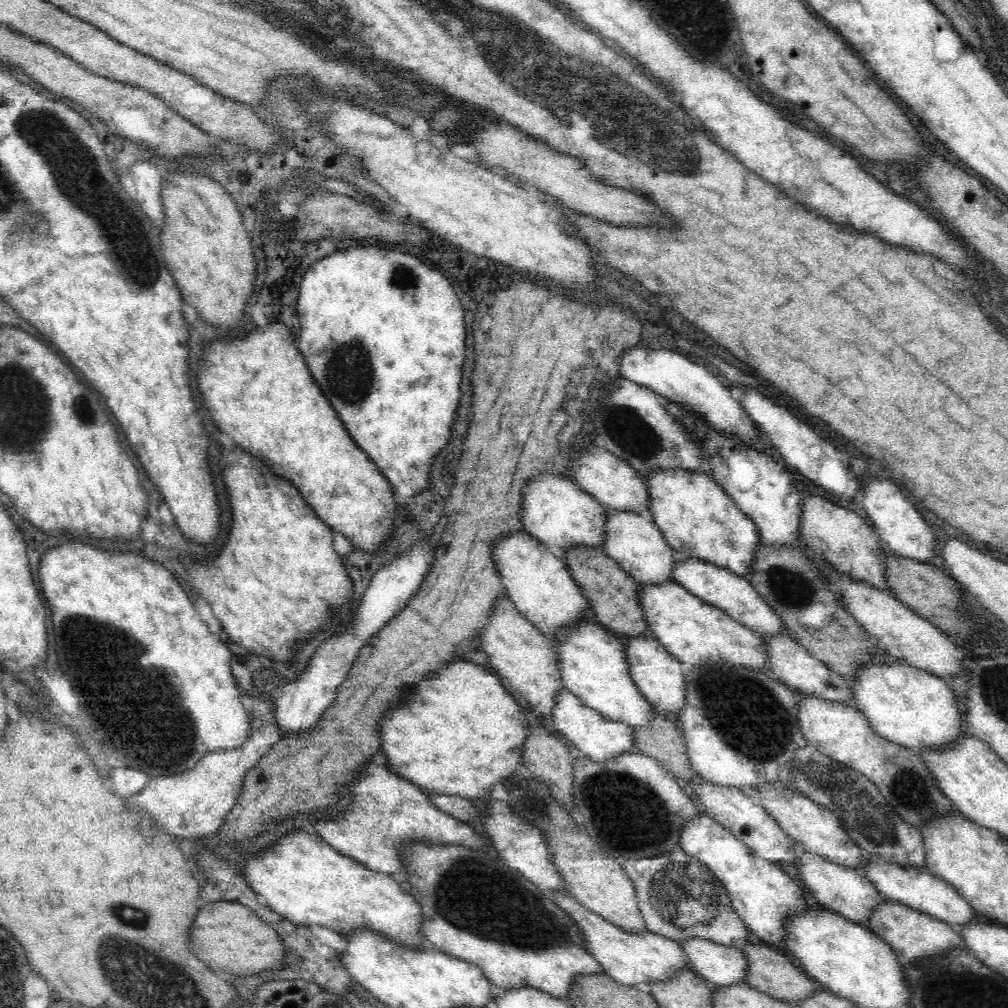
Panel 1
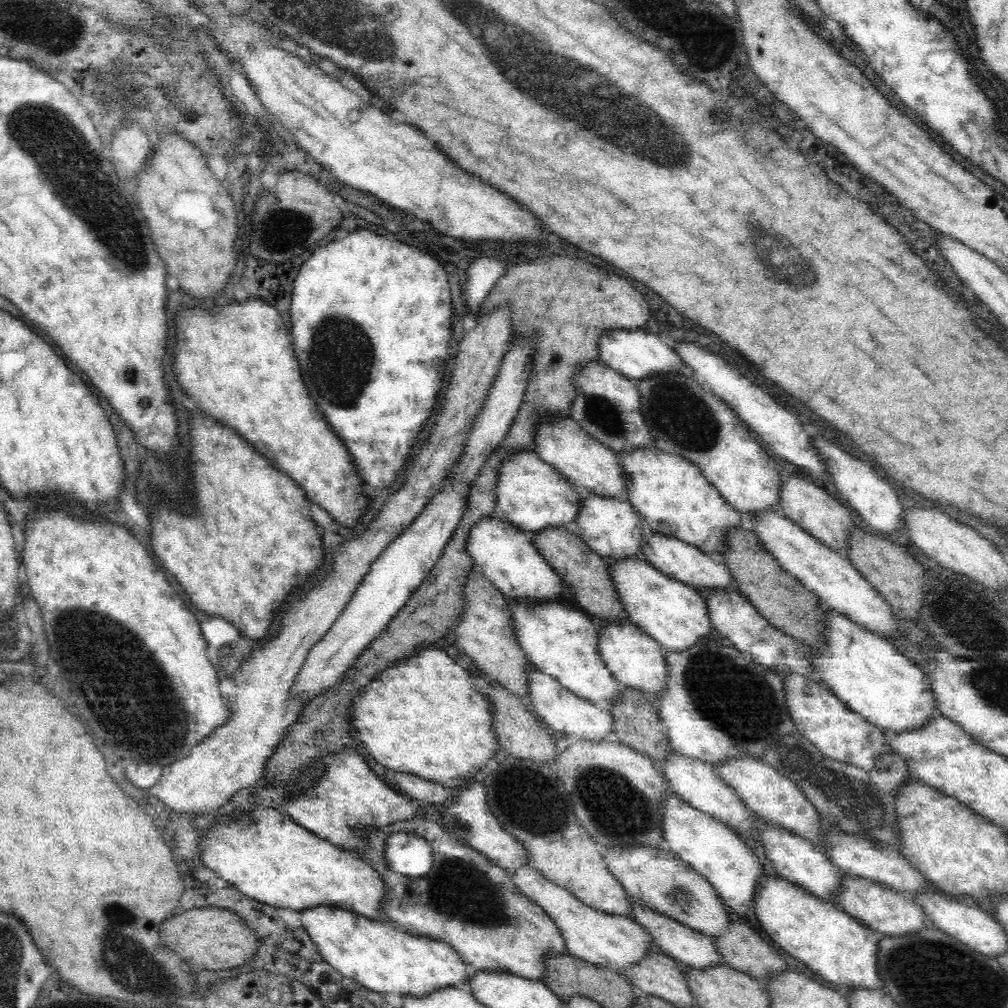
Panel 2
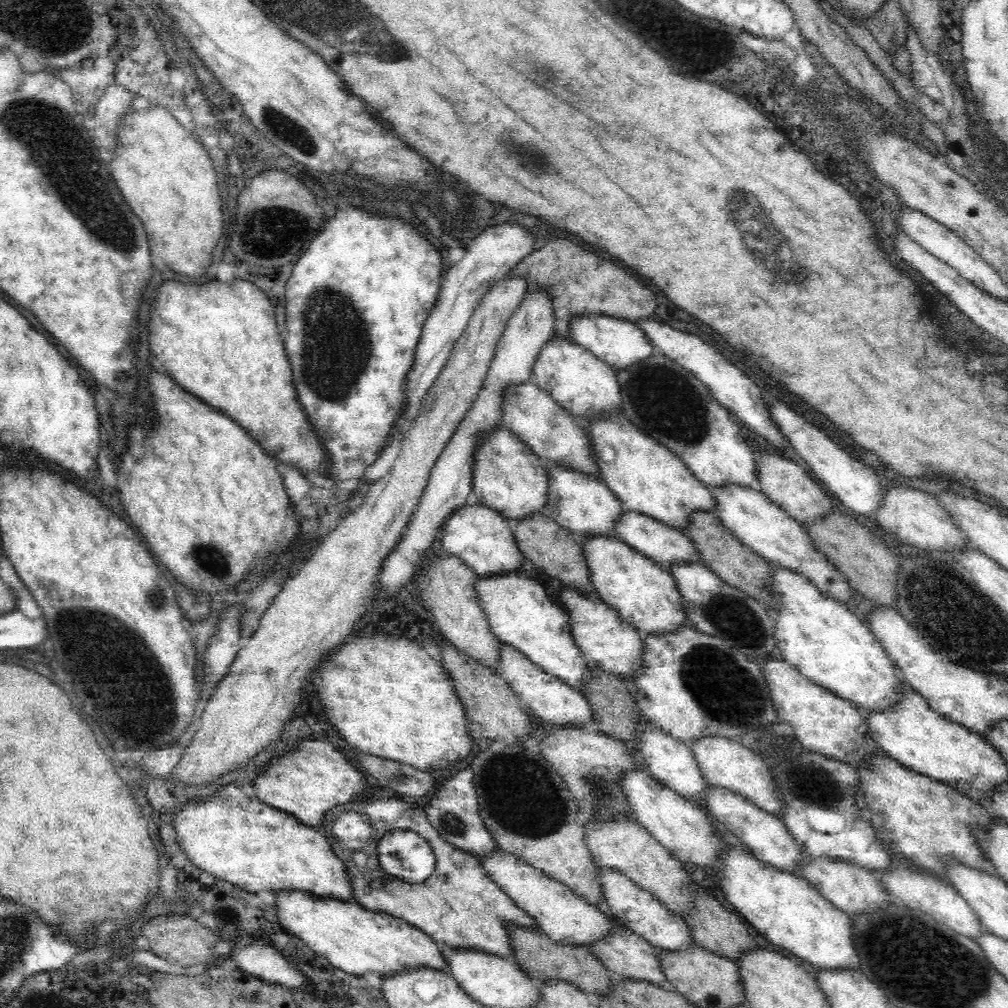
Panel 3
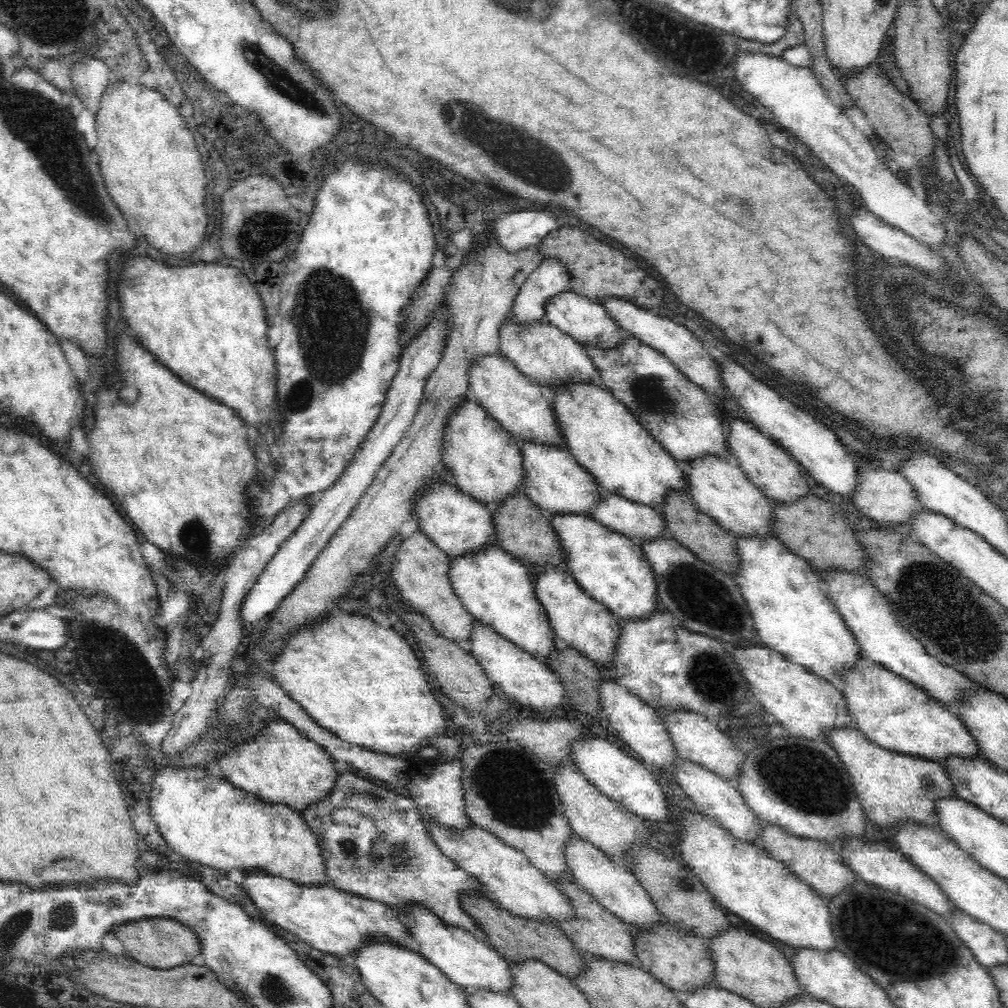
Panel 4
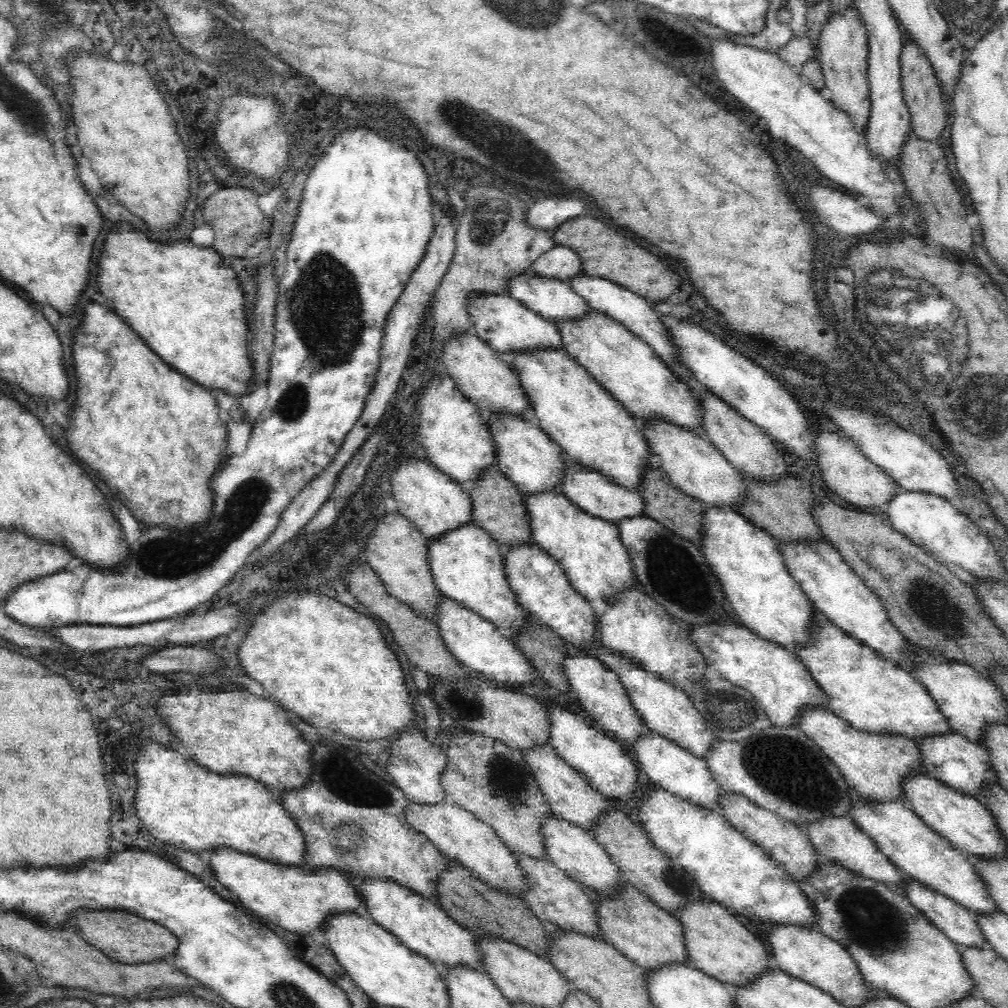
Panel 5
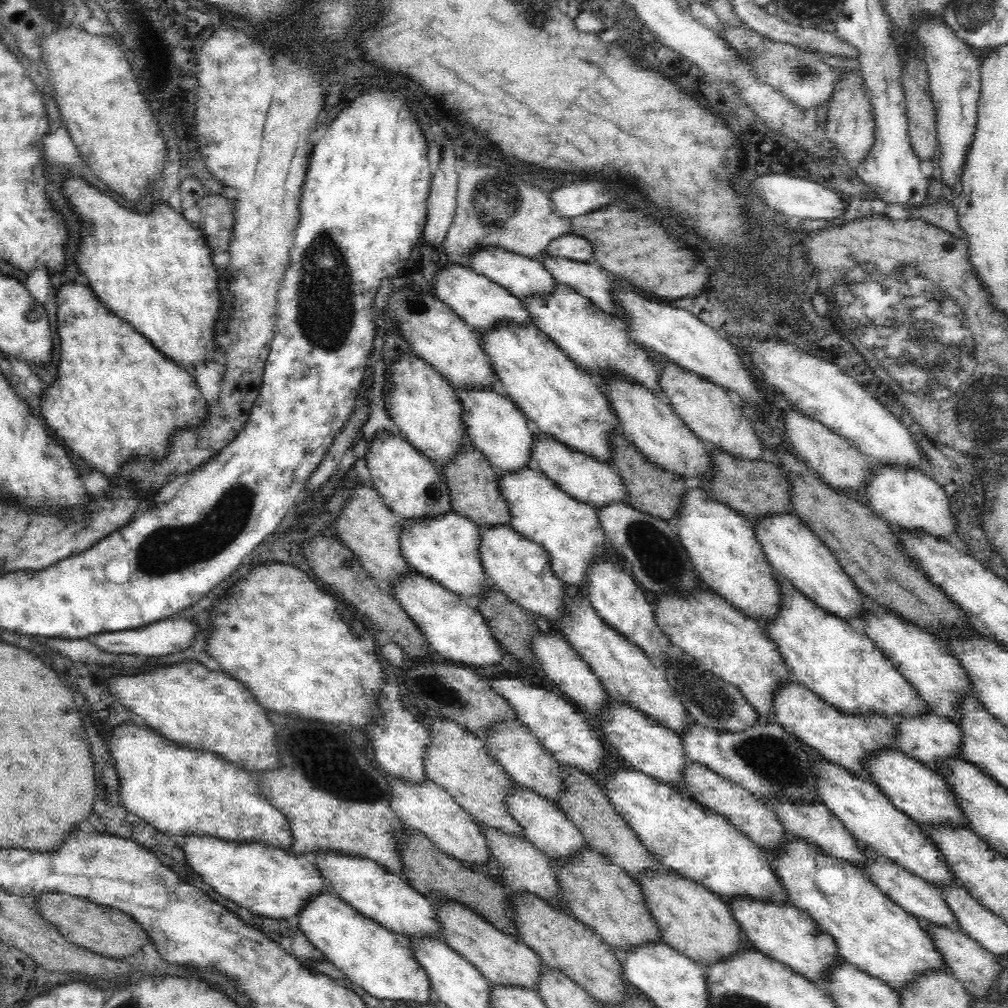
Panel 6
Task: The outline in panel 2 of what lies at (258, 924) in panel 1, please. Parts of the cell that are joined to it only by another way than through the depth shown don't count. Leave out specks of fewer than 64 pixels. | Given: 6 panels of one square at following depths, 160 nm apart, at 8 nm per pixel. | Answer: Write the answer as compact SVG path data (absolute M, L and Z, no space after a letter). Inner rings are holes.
M217 906L196 907L175 914L161 927L159 934L163 943L194 969L232 970L251 961L261 944L254 930L234 910Z

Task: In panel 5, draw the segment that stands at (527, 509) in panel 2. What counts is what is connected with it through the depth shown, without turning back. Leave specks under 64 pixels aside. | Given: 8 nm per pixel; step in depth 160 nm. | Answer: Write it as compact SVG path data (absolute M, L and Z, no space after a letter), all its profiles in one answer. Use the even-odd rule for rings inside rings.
M448 375L436 378L424 388L416 408L416 426L420 428L420 446L428 454L426 459L462 486L474 484L483 468L497 464L495 444L483 411L458 390Z

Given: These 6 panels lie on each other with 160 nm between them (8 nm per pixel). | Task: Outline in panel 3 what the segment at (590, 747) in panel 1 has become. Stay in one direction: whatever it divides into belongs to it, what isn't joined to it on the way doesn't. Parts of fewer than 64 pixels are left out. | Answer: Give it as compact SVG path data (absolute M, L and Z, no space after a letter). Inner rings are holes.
M502 643L499 648L499 665L496 666L496 671L515 692L520 700L520 705L529 708L532 715L542 718L548 724L556 724L556 726L593 728L594 711L592 711L591 705L585 696L582 696L581 691L543 672L536 664L528 660L522 652Z

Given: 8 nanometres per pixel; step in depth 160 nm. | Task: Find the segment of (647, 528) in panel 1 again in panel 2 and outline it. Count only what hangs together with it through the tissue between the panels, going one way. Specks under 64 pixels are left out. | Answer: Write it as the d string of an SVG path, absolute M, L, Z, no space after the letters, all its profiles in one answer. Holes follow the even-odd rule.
M581 491L579 513L575 521L579 528L578 536L601 557L607 560L623 558L646 560L643 554L643 536L646 527L630 501Z

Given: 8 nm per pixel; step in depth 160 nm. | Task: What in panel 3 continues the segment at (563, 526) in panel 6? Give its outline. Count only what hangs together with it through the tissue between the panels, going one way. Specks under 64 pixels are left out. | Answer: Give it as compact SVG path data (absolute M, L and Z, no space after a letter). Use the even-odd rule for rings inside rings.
M599 536L582 539L583 556L590 571L590 582L598 598L619 612L619 615L636 629L640 637L651 634L674 633L686 627L687 611L683 608L683 598L676 587L674 577L661 565L634 550L630 545L615 537Z

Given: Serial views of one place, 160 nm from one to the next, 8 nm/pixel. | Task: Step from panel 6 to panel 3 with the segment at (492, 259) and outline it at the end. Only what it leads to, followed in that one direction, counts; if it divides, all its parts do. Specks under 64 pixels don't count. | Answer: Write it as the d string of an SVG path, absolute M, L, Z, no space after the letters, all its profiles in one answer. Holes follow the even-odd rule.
M591 314L587 317L572 317L568 326L570 327L570 339L573 339L574 343L583 346L615 370L627 369L631 365L637 365L639 361L658 353L651 346L651 342L646 338L645 332L639 325L624 319Z

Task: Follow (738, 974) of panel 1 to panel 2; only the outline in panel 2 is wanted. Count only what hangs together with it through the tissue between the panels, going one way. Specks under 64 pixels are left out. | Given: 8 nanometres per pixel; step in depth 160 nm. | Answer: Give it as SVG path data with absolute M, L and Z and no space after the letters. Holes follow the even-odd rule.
M632 901L631 908L632 920L646 928L647 934L652 938L652 943L663 954L680 964L697 969L707 969L711 966L724 964L715 946L714 938L711 936L695 931L684 924L679 924L677 921L671 920L660 913L654 913L652 909L638 905L634 901Z

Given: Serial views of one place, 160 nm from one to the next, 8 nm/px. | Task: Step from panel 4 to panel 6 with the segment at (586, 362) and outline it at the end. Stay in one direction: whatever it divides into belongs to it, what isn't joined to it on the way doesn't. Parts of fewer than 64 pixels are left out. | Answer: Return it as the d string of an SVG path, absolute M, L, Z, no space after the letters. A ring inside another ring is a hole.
M448 266L438 270L436 278L436 294L442 302L446 302L474 332L486 332L500 324L512 322L514 325L532 325L530 313L523 308L523 302L502 285L496 284L486 276L475 273L472 269L462 266Z

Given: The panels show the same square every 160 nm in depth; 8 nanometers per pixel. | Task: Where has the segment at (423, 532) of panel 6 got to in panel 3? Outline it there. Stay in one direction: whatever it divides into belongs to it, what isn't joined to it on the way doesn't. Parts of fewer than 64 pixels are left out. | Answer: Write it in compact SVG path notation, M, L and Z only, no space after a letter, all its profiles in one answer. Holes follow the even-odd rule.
M515 570L513 573L495 574L493 577L479 576L475 592L496 639L522 652L543 672L574 689L582 684L582 680L586 680L590 664L576 647L567 614L554 604L540 583L530 579L521 570Z

